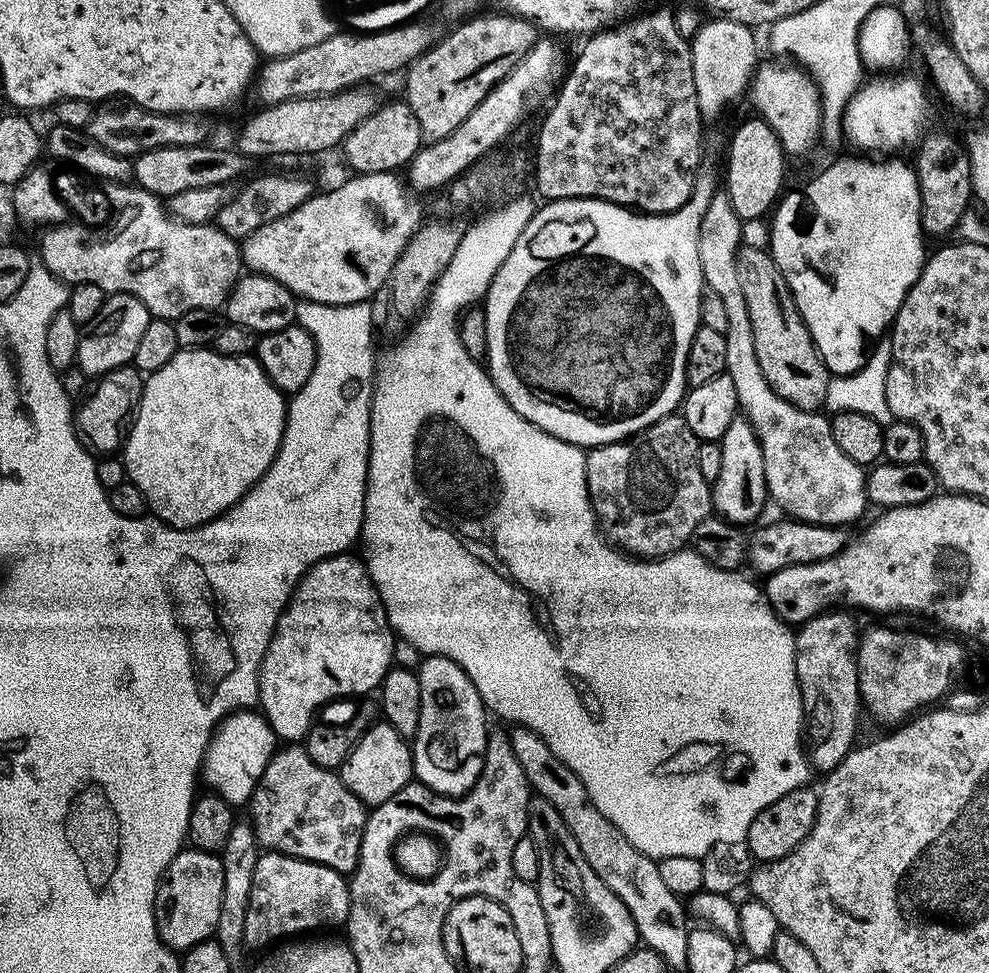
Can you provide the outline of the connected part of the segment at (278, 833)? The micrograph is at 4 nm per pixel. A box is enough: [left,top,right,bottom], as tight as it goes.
[250,746,366,874]

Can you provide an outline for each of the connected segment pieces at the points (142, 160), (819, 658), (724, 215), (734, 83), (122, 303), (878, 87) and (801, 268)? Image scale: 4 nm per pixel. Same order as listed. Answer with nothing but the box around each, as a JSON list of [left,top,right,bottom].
[[133,144,252,200],[795,610,862,774],[698,194,869,526],[691,18,758,118],[76,292,154,378],[842,76,928,154],[768,158,926,376]]

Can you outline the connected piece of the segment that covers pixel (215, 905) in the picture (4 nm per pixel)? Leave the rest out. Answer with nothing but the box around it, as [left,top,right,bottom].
[154,846,224,954]

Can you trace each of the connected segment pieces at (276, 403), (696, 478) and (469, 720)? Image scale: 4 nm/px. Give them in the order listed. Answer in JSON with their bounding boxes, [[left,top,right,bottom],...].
[[122,347,286,528],[585,414,713,560],[411,656,490,797]]

